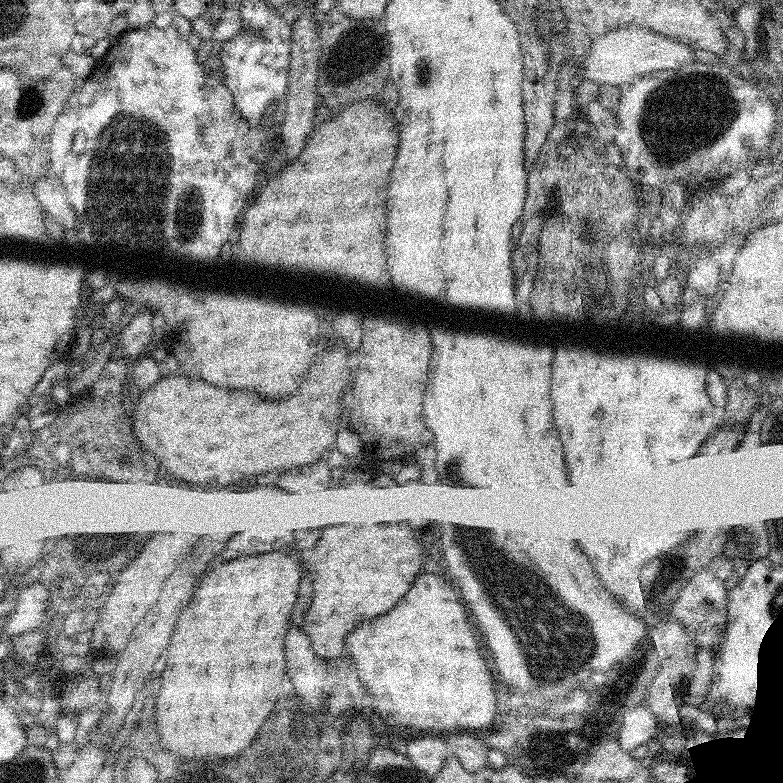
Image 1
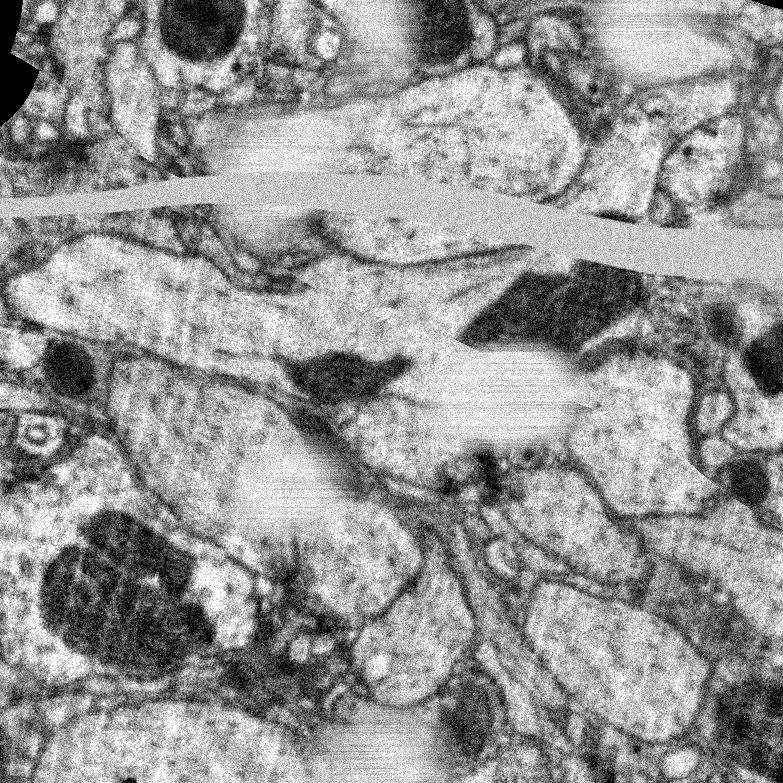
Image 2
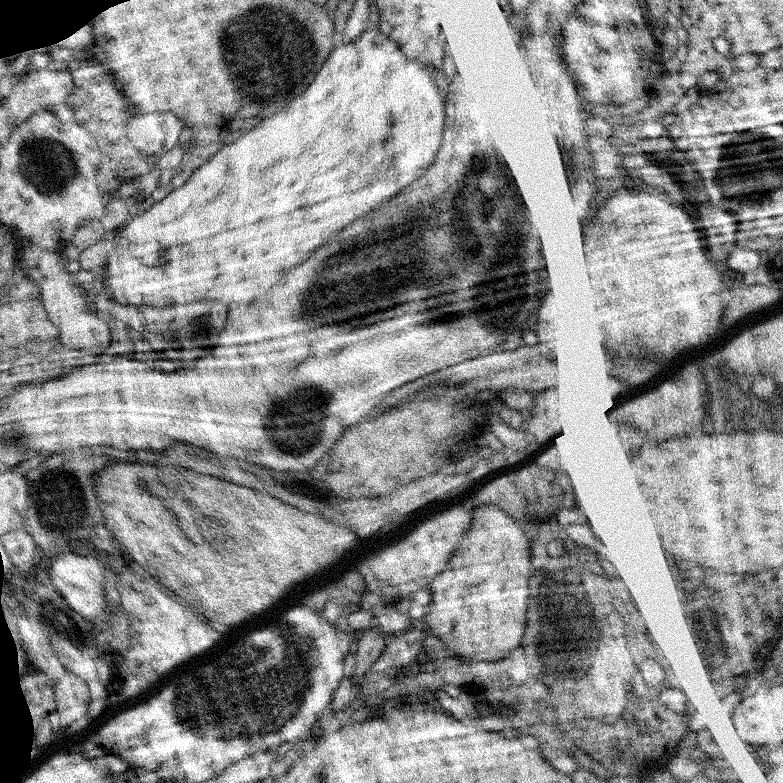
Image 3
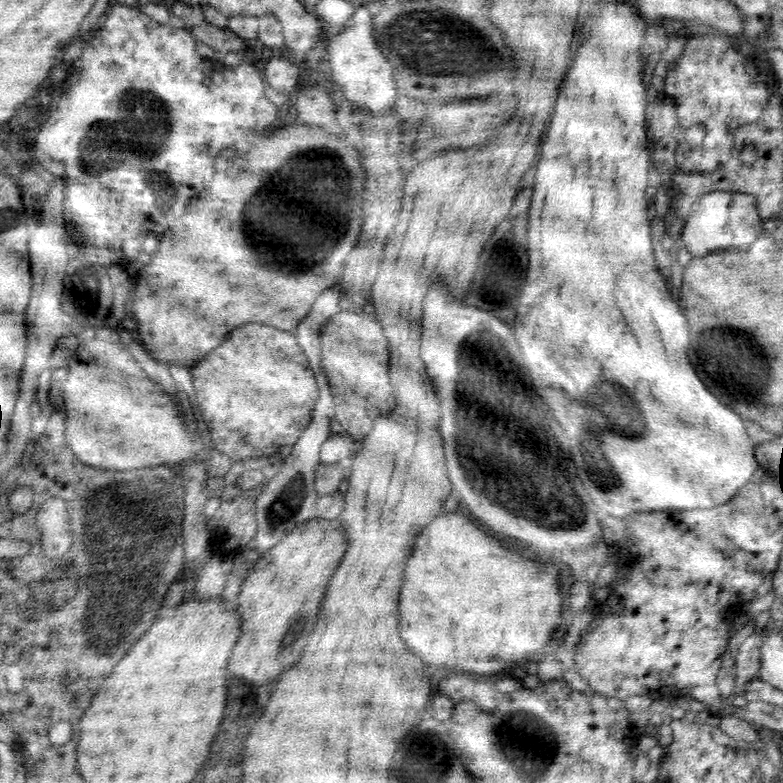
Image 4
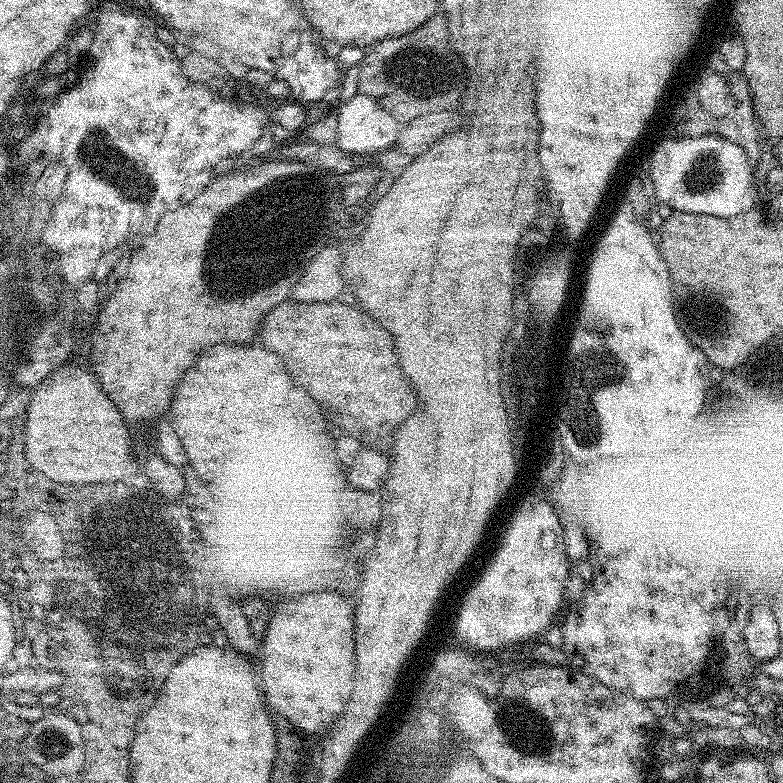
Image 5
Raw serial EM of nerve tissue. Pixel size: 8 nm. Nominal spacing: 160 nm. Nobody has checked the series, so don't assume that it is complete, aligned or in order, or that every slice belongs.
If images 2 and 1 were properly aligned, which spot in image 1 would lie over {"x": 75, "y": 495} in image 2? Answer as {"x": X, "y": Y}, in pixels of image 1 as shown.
{"x": 214, "y": 125}

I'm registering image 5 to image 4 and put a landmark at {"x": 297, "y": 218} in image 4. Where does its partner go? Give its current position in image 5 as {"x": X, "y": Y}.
{"x": 274, "y": 228}

